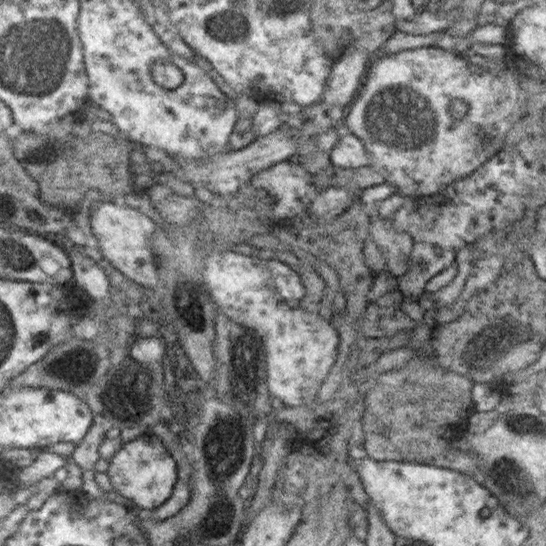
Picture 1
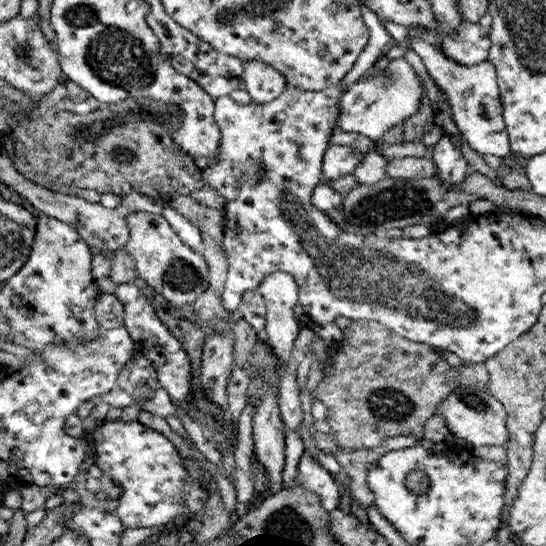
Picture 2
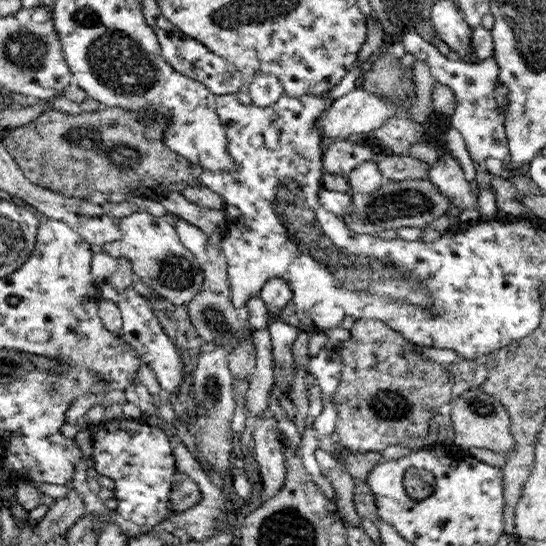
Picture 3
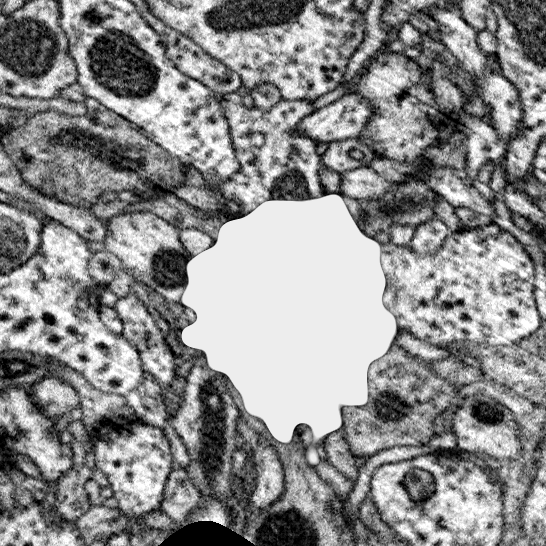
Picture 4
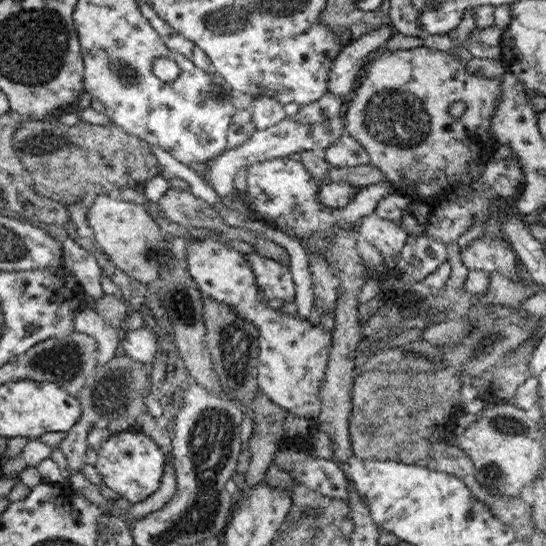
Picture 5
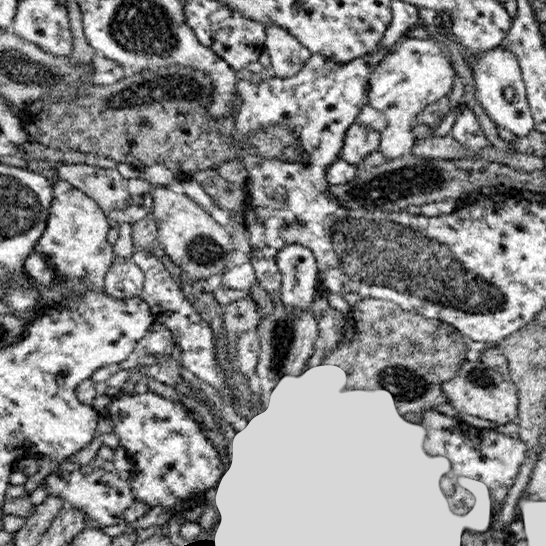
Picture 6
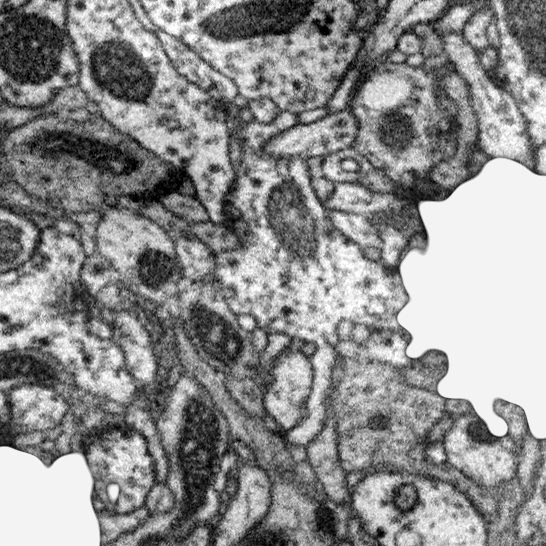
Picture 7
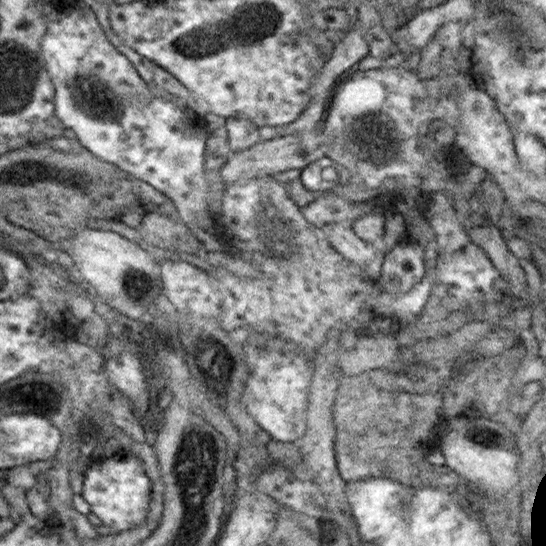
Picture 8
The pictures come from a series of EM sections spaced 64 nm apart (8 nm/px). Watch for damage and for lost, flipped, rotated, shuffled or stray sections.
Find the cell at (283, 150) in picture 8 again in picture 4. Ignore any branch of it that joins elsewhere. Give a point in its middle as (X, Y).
(345, 119)

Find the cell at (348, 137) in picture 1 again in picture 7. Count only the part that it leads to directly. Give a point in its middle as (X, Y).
(332, 166)

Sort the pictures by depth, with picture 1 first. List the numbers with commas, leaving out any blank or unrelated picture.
1, 5, 8, 7, 4, 3, 2, 6

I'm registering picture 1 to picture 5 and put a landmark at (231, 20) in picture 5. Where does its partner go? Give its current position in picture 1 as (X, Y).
(232, 24)

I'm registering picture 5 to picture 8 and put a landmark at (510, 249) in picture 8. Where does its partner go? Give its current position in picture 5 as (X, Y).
(532, 234)

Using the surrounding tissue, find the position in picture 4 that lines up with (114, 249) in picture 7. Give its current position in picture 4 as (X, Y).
(121, 245)

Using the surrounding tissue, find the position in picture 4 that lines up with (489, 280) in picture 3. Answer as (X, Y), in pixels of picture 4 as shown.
(489, 280)

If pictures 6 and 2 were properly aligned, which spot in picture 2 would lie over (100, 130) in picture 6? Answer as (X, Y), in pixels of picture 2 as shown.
(79, 160)

